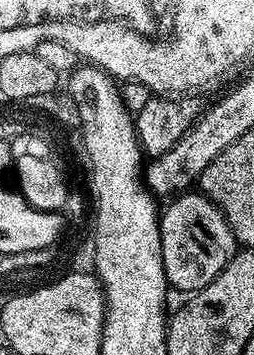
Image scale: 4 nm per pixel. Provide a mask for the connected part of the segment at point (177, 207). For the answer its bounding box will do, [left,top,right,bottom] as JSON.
[159,192,237,292]

